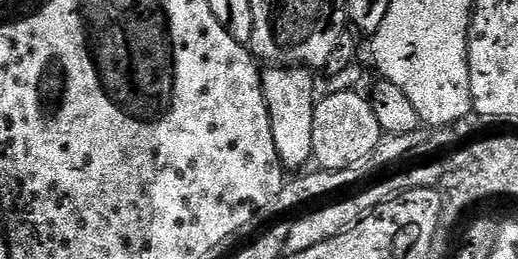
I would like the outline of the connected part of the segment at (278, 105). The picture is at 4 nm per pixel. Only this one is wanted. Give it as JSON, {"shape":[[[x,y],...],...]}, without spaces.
{"shape":[[[268,66],[262,72],[263,96],[271,122],[271,146],[274,154],[287,167],[303,169],[313,159],[313,113],[317,102],[315,79],[306,67]]]}

